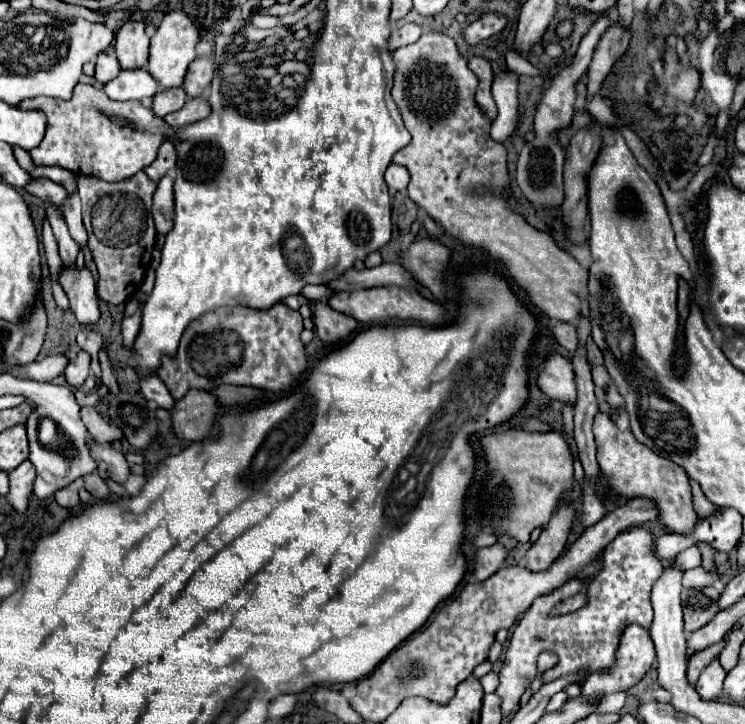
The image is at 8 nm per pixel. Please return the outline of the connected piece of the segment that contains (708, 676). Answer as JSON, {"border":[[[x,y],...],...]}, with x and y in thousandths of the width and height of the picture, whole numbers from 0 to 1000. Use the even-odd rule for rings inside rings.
{"border":[[[960,912],[960,914],[954,914],[946,925],[944,925],[944,931],[938,934],[938,942],[936,942],[936,956],[938,956],[938,961],[944,964],[944,967],[949,967],[949,970],[954,970],[954,967],[962,967],[965,961],[968,961],[968,956],[970,956],[970,939],[973,939],[973,925],[970,925],[970,920],[965,917],[965,912]]]}

